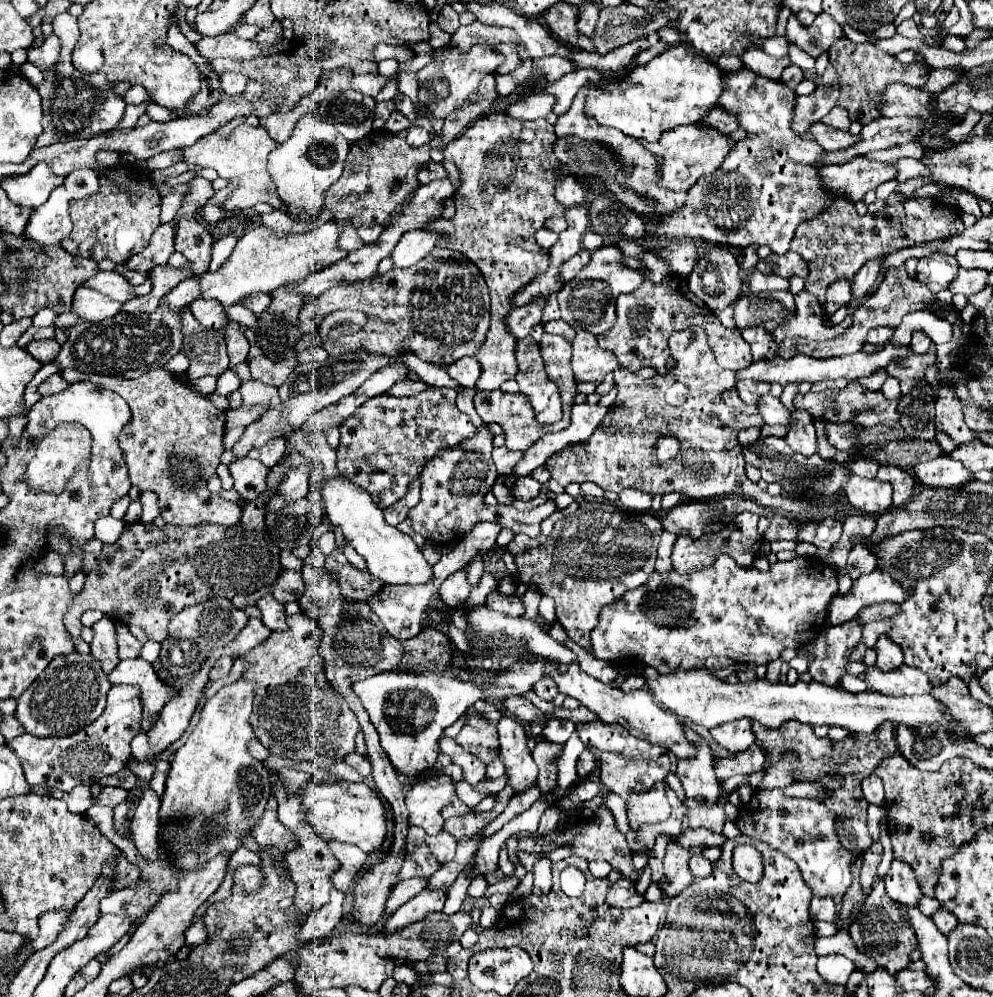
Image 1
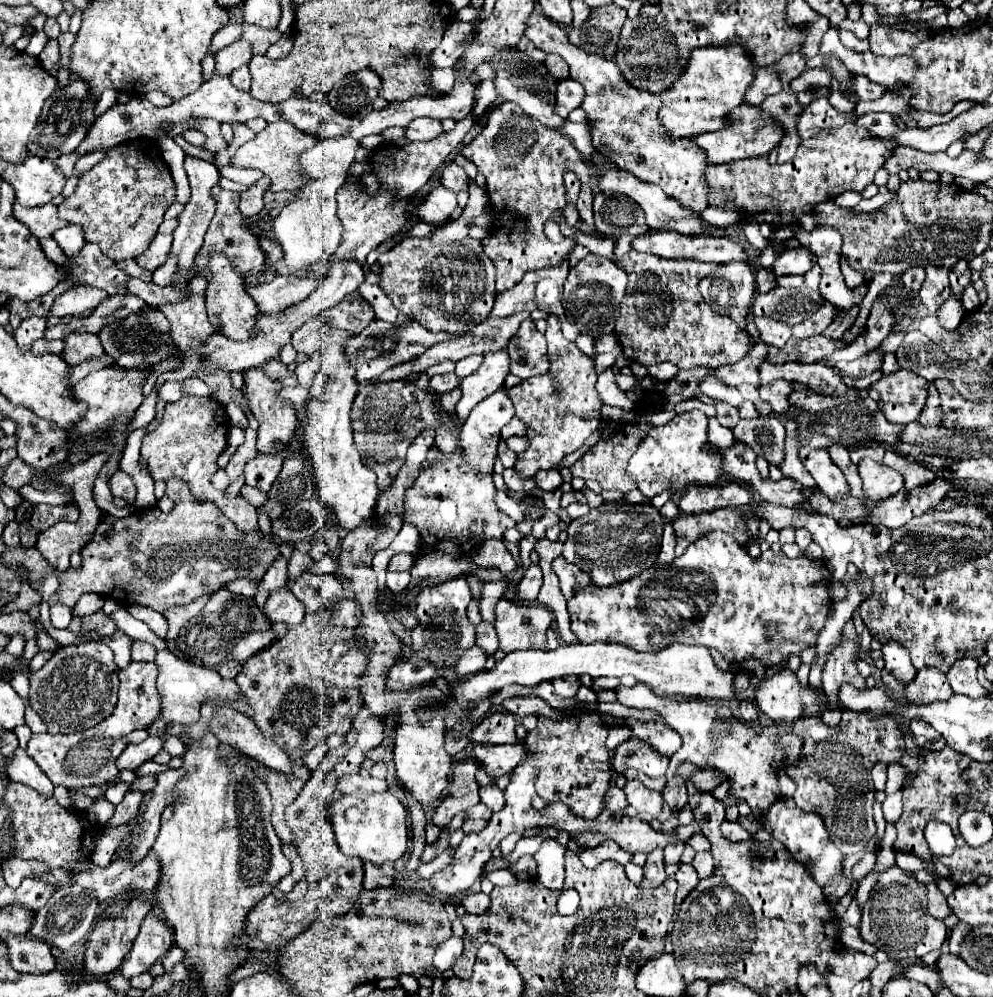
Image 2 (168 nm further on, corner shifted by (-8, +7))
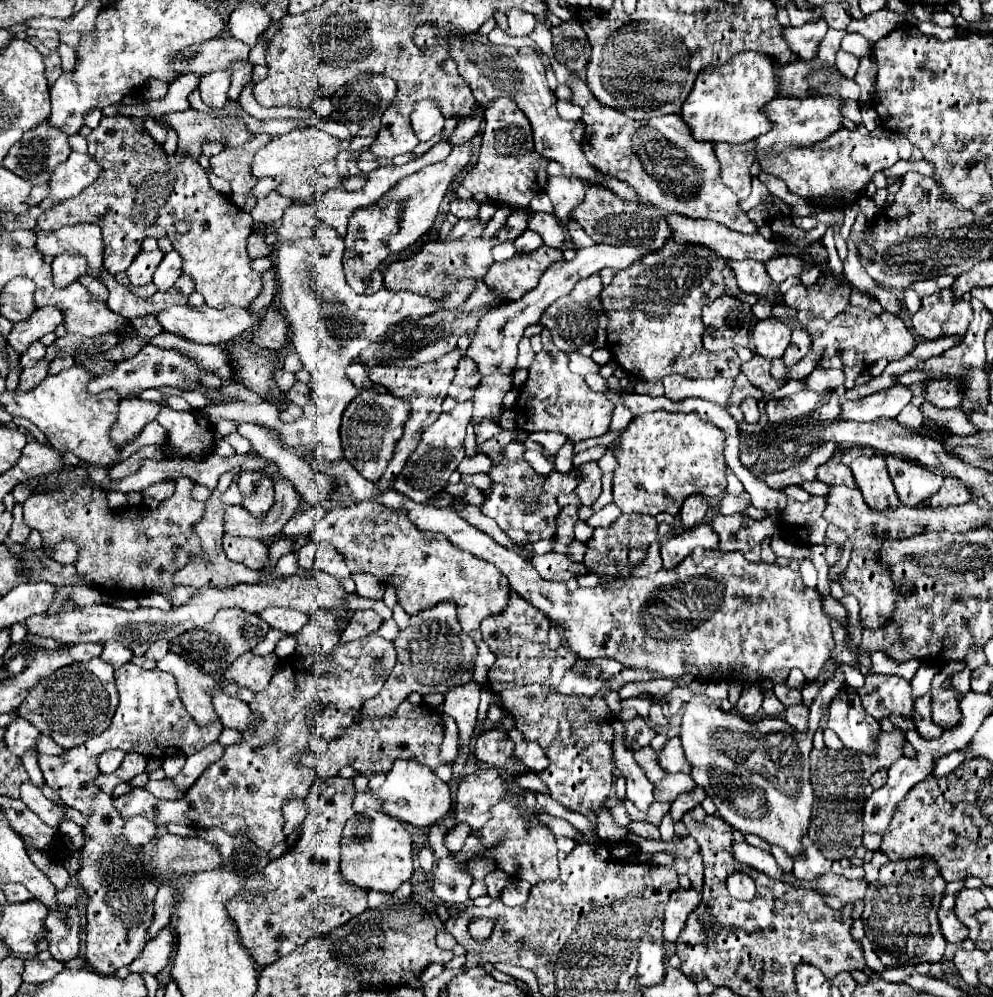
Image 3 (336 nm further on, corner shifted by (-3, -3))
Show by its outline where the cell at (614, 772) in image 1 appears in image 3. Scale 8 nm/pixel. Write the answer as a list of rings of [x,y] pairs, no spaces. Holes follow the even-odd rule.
[[[650,746],[640,748],[640,750],[634,752],[634,758],[636,758],[636,762],[644,768],[644,772],[646,772],[646,776],[648,776],[648,780],[650,780],[652,784],[656,784],[656,782],[660,782],[660,780],[664,778],[664,772],[660,770],[660,764],[658,764],[658,760],[656,760],[654,748],[650,748]]]

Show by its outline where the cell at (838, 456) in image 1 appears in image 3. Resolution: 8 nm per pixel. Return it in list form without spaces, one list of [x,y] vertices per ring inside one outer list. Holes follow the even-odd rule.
[[[840,450],[834,452],[834,456],[830,456],[828,462],[828,464],[822,464],[818,468],[816,480],[824,482],[824,484],[830,484],[830,486],[844,484],[848,488],[857,487],[851,469],[842,464],[842,452]]]

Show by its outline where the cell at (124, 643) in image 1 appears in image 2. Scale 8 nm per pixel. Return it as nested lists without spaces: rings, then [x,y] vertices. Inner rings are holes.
[[[133,642],[131,646],[131,658],[135,662],[153,662],[155,658],[155,646],[149,642]]]

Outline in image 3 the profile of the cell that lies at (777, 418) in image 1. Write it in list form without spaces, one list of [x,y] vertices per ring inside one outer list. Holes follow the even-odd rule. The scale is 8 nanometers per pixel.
[[[896,384],[888,390],[876,392],[872,396],[864,396],[858,400],[840,400],[842,402],[842,418],[856,422],[870,422],[876,418],[896,418],[898,412],[910,402],[912,390],[908,386]]]

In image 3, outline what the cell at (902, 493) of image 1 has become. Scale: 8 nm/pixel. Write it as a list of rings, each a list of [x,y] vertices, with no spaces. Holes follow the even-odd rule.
[[[886,456],[886,464],[898,498],[906,506],[918,506],[930,500],[930,496],[934,496],[944,482],[940,472],[928,470],[900,456]]]

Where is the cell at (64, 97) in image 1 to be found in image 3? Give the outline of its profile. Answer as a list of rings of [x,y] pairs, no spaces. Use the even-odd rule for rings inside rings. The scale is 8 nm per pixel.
[[[44,122],[26,132],[20,142],[10,148],[2,164],[16,176],[38,186],[48,182],[46,176],[50,176],[50,172],[54,172],[54,168],[62,164],[68,154],[68,136]]]

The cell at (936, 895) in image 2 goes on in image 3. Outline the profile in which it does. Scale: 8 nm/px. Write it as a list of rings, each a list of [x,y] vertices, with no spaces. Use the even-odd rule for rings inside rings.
[[[954,894],[946,896],[942,900],[940,910],[938,910],[938,920],[940,920],[940,926],[942,926],[944,938],[952,944],[962,944],[968,938],[968,928],[956,918],[954,904],[956,904],[956,896]]]

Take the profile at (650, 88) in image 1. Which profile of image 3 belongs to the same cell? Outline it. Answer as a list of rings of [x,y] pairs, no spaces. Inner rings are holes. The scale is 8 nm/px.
[[[742,52],[742,56],[734,56],[734,60],[730,60],[730,64],[722,64],[722,68],[708,68],[702,72],[680,112],[680,118],[690,124],[692,136],[714,144],[744,144],[770,132],[772,122],[766,118],[764,106],[780,88],[780,78],[774,72],[776,66],[778,62],[772,56]]]

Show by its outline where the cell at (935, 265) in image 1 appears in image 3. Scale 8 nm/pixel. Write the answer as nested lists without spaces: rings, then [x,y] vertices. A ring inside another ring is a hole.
[[[950,288],[922,298],[922,310],[912,318],[914,330],[926,340],[936,340],[942,334],[942,324],[948,320],[954,302]]]

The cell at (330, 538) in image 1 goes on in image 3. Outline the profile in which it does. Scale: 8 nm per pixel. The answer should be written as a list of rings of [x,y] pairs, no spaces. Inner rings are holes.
[[[320,544],[318,546],[314,568],[322,570],[322,572],[326,572],[330,576],[336,576],[336,578],[348,578],[350,576],[350,570],[348,570],[348,566],[344,562],[344,556],[338,554],[338,550],[332,548],[330,544]]]

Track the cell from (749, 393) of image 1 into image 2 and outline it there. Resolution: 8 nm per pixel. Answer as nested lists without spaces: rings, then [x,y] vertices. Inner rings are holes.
[[[773,380],[771,384],[759,386],[759,396],[771,404],[775,414],[787,412],[787,394],[791,392],[791,384],[787,380]]]

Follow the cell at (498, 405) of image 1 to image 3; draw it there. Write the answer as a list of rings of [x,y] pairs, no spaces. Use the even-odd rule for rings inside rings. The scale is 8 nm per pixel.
[[[548,330],[542,332],[542,344],[544,348],[530,364],[528,380],[516,400],[516,420],[520,430],[562,432],[570,438],[570,442],[580,442],[592,436],[606,434],[614,404],[604,394],[590,390],[582,376],[570,372],[568,354],[554,346],[552,334]]]

